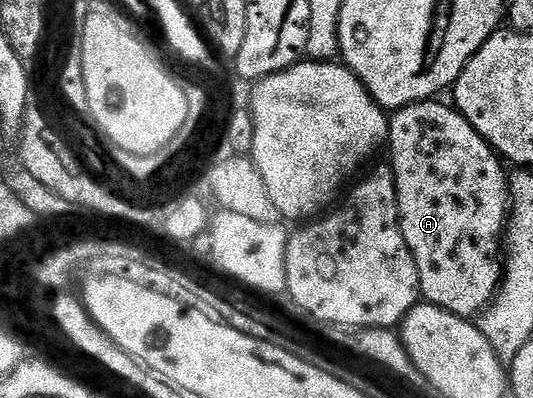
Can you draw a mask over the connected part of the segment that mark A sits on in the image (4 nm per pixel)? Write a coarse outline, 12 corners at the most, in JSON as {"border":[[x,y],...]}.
{"border":[[455,106],[401,107],[386,151],[421,296],[476,317],[510,175]]}

